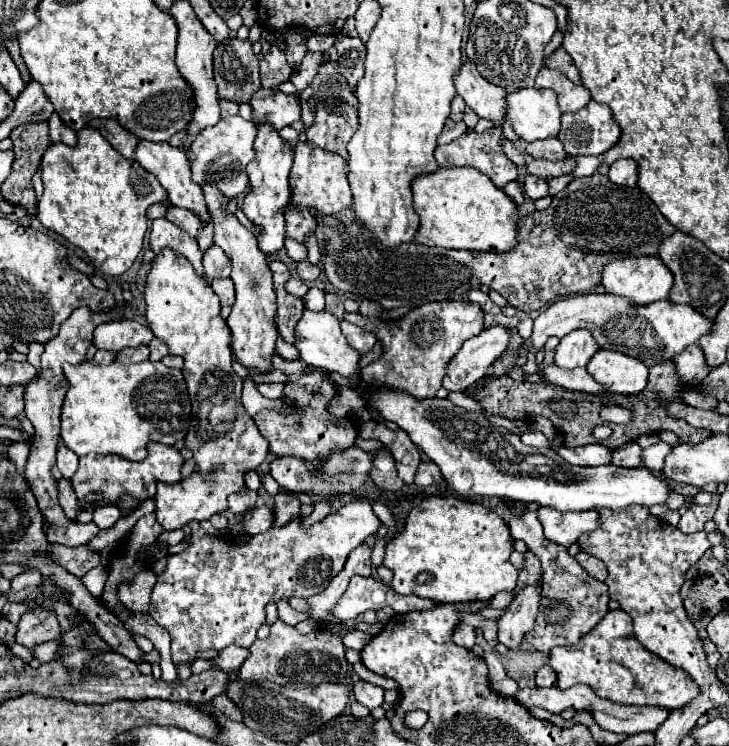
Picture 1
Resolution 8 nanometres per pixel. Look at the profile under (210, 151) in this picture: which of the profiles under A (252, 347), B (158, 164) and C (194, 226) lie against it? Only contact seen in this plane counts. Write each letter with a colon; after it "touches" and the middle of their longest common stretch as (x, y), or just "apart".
A: touches (216, 189)
B: touches (190, 170)
C: apart

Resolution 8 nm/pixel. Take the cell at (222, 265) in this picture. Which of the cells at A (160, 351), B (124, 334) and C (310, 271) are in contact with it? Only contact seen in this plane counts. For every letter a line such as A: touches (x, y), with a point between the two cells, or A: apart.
A: apart
B: apart
C: apart

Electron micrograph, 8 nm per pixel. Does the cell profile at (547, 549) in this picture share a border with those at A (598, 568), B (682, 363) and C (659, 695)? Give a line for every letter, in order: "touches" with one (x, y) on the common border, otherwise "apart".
A: touches (587, 571)
B: apart
C: touches (582, 637)

